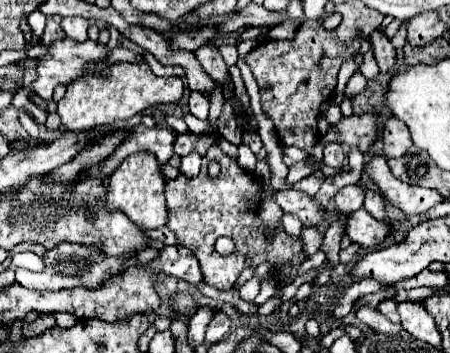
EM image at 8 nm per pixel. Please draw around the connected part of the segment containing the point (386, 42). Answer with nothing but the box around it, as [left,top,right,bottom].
[370,27,396,73]

